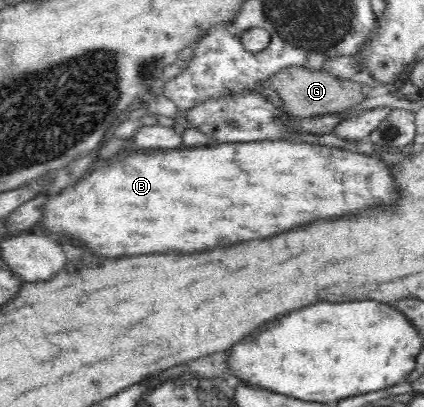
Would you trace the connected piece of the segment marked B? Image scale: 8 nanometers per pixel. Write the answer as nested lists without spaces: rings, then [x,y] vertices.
[[[264,140],[259,142],[238,142],[238,143],[216,143],[210,147],[182,147],[178,150],[172,150],[170,153],[162,151],[152,151],[156,155],[134,155],[116,161],[108,167],[100,167],[92,175],[88,175],[84,181],[78,185],[62,191],[60,195],[52,195],[48,205],[44,207],[44,217],[40,221],[40,226],[48,229],[54,235],[66,235],[66,237],[76,237],[78,241],[88,247],[92,253],[102,255],[102,257],[128,257],[128,255],[148,255],[148,253],[200,253],[216,247],[226,247],[232,243],[242,243],[242,241],[252,241],[252,239],[268,239],[272,235],[280,235],[284,231],[302,227],[306,223],[314,223],[320,219],[336,219],[336,217],[346,217],[346,215],[356,215],[364,209],[372,207],[392,207],[400,199],[400,193],[394,185],[394,175],[392,169],[379,161],[376,157],[371,157],[362,153],[353,153],[352,151],[343,151],[329,145],[320,145],[308,142],[292,142],[290,140]]]

